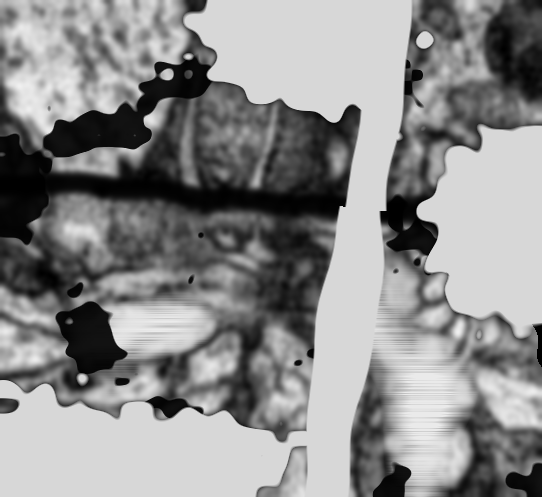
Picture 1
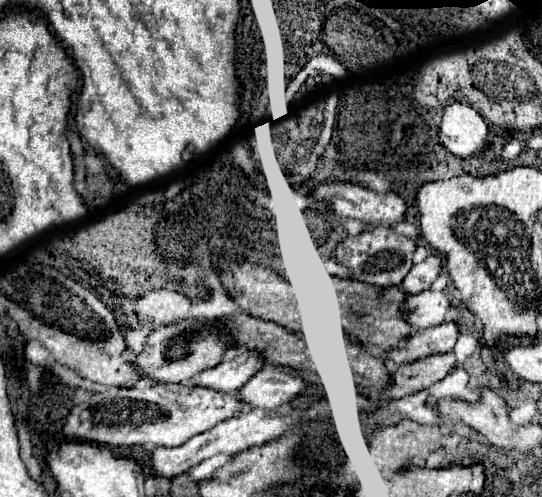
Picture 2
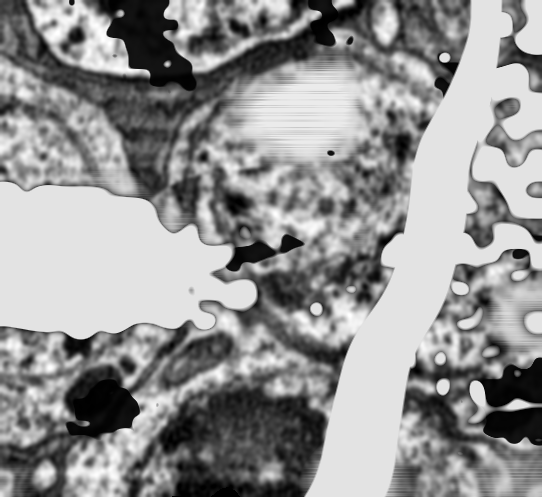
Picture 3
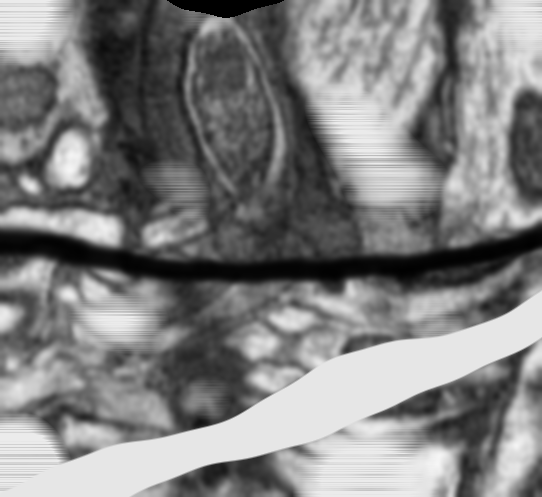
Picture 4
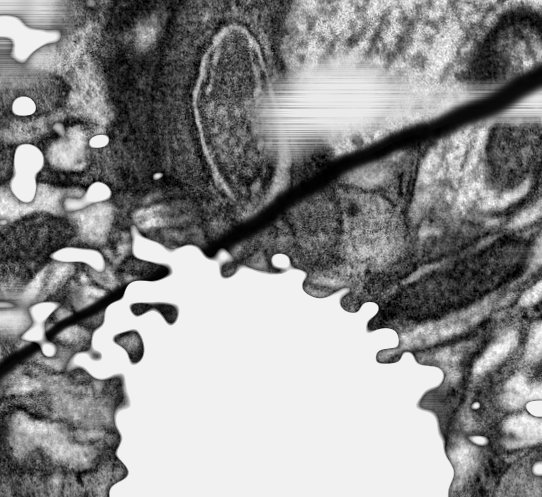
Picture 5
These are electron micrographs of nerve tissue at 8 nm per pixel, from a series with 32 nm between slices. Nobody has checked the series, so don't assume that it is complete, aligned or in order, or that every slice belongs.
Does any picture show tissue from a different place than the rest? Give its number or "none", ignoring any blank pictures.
3

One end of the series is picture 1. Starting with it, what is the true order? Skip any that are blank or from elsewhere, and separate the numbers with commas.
1, 5, 4, 2

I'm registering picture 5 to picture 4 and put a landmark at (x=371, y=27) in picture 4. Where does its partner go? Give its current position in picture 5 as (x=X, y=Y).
(x=383, y=56)

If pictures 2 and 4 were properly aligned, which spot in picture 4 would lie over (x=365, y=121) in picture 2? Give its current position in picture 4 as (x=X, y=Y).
(x=167, y=136)

